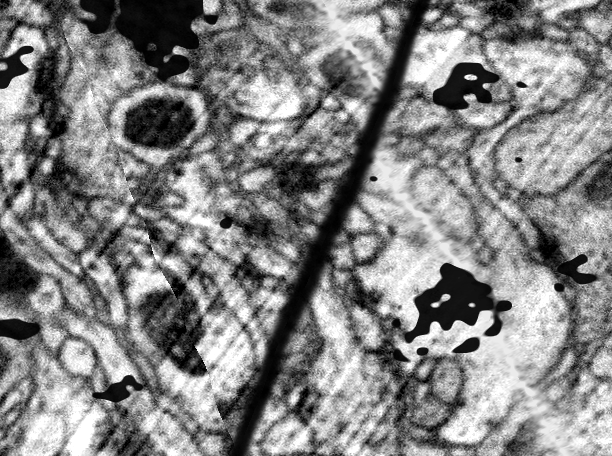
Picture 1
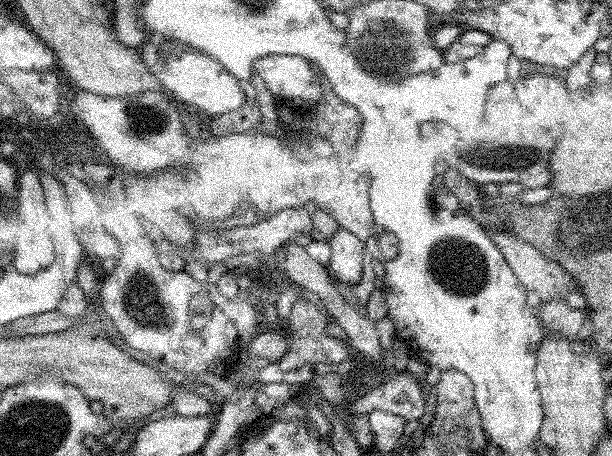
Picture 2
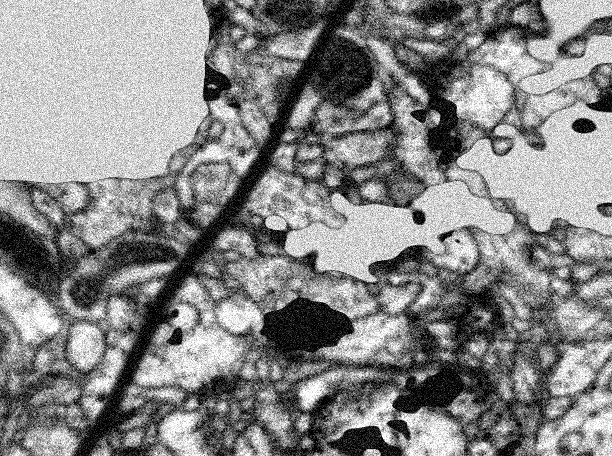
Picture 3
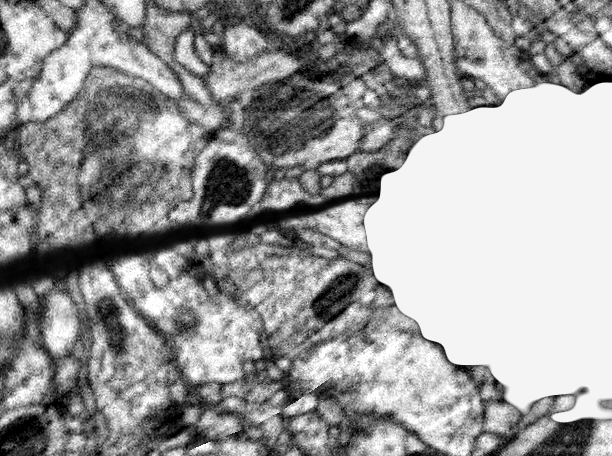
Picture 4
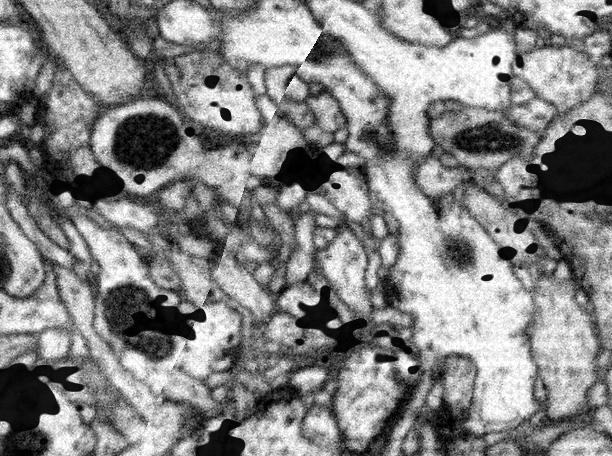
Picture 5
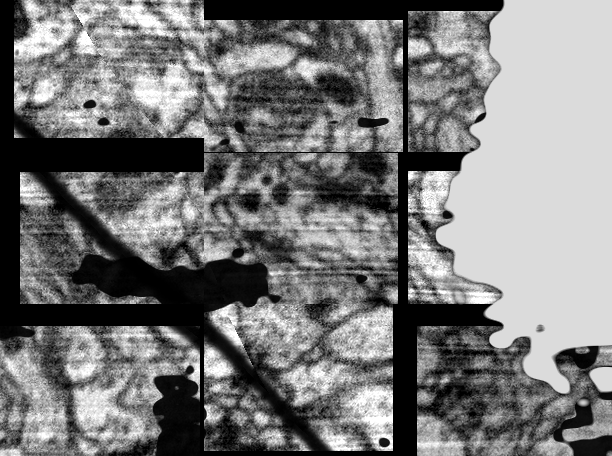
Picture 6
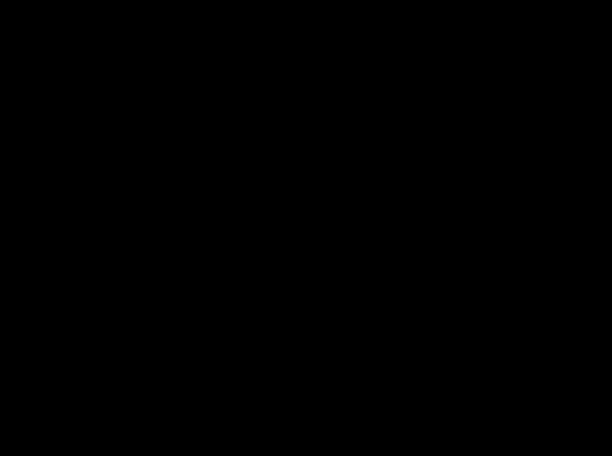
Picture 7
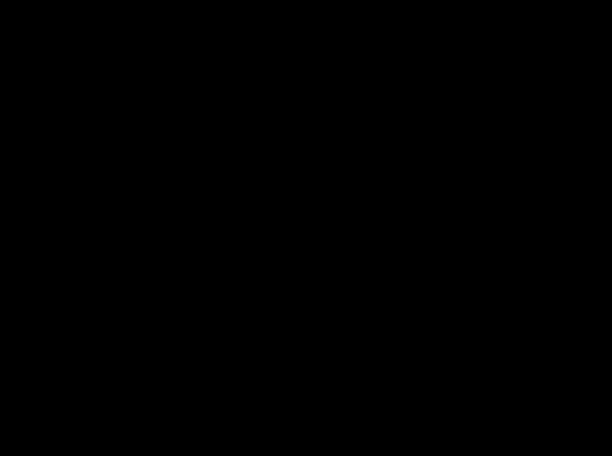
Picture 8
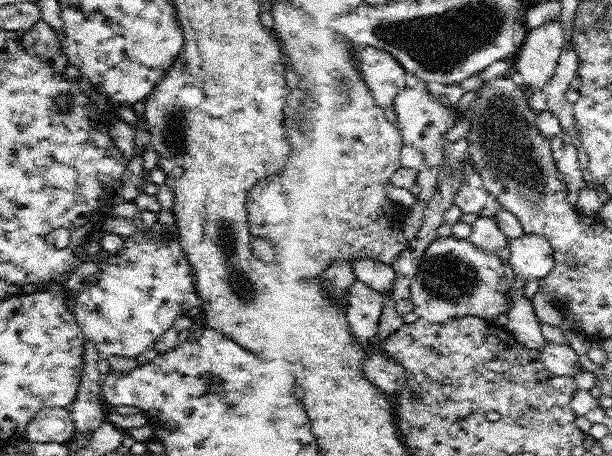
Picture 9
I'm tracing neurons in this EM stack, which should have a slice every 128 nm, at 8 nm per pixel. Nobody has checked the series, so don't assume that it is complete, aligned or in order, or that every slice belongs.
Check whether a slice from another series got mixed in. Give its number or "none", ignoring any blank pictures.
9

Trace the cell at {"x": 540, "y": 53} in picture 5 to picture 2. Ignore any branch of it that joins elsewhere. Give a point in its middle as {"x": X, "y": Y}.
{"x": 541, "y": 95}

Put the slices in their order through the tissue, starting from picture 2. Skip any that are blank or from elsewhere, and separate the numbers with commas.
2, 5, 1, 3, 6, 4

